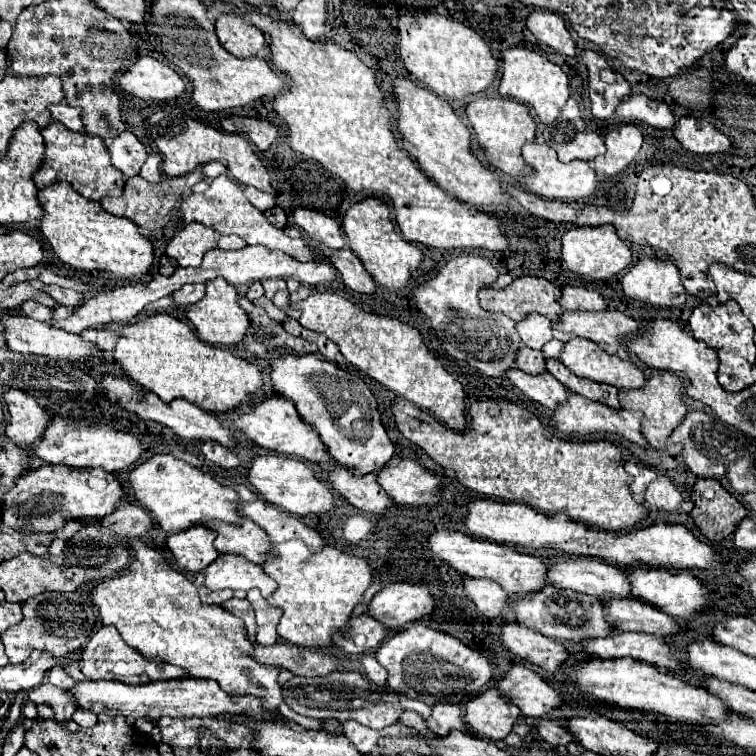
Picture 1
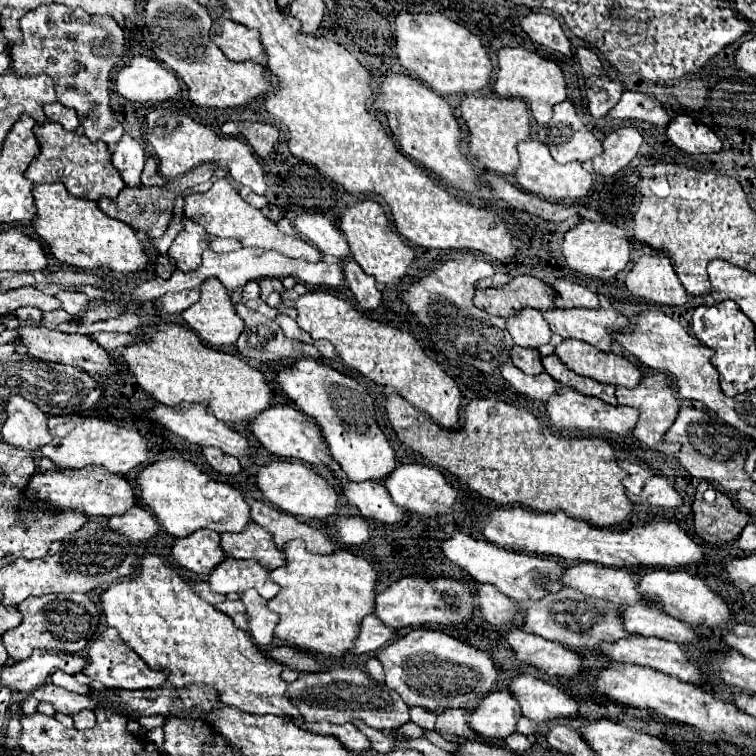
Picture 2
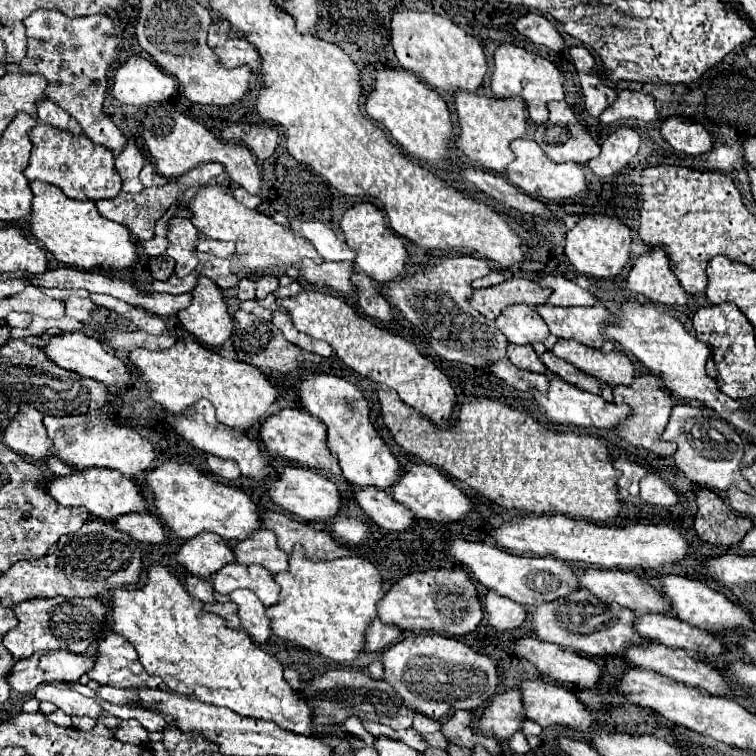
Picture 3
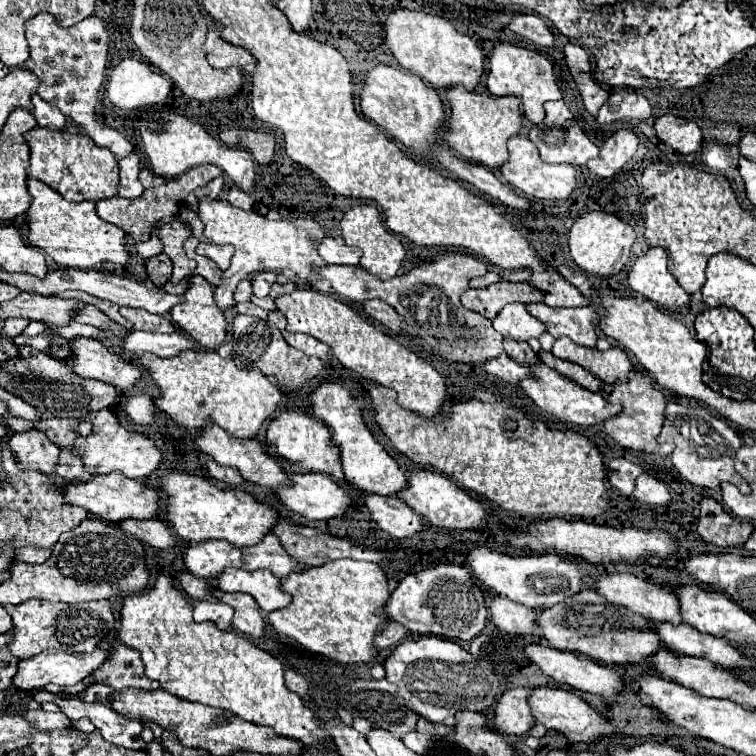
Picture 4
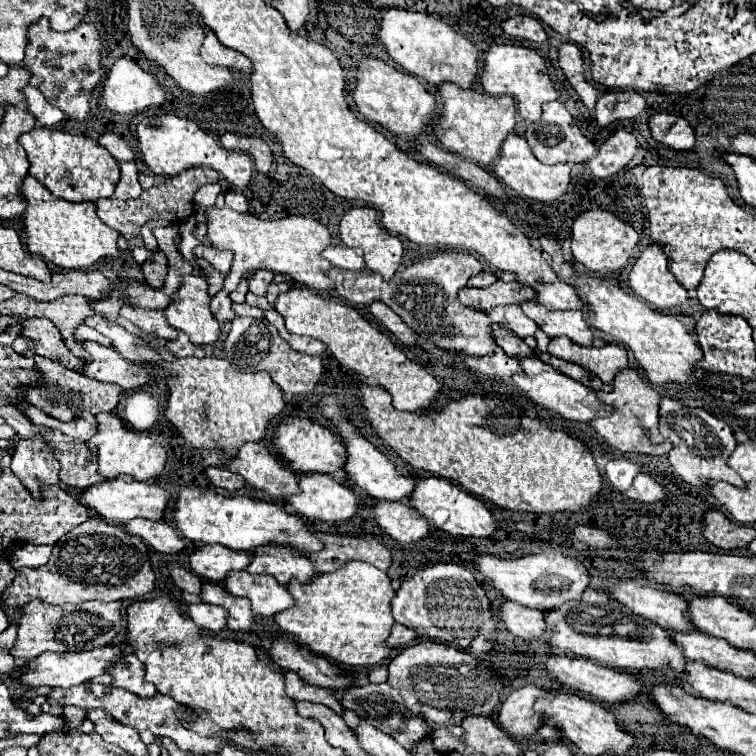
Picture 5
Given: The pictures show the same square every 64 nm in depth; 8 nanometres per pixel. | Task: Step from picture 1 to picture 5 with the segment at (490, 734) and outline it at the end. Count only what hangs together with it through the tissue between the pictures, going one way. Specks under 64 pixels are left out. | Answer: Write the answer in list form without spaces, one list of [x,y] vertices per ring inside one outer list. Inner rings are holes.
[[[524,686],[514,690],[500,706],[498,722],[504,732],[514,738],[532,736],[544,724],[544,714],[534,710],[534,702],[544,698],[544,690],[538,686]]]

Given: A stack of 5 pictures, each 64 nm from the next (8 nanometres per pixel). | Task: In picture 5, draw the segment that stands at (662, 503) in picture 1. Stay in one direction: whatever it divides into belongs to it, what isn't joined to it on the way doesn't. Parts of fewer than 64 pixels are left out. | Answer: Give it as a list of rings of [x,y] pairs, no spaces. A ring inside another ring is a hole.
[[[639,473],[632,482],[632,486],[624,492],[624,496],[628,496],[630,500],[642,503],[654,503],[664,498],[664,490],[662,486],[650,478],[648,474]]]

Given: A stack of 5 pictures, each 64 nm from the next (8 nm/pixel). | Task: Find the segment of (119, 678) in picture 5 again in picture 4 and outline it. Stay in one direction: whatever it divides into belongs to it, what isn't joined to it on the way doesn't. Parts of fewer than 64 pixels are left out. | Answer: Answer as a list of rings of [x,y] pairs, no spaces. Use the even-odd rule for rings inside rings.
[[[114,640],[110,648],[110,658],[94,672],[94,678],[116,690],[136,688],[136,690],[156,690],[158,682],[144,676],[144,664],[136,650]]]

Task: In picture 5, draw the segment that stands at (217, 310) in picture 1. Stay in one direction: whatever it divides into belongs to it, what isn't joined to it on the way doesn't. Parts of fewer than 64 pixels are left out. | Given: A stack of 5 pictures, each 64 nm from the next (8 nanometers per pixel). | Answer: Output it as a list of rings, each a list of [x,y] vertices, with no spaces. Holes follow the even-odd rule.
[[[200,274],[182,278],[172,306],[166,306],[166,322],[184,332],[192,344],[212,346],[220,336],[220,322],[210,312],[208,284]]]

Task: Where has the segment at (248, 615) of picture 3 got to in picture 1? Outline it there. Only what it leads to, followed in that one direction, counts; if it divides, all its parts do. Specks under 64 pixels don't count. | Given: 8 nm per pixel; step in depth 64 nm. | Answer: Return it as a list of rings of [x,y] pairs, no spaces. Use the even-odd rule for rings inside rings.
[[[250,590],[246,594],[246,600],[252,604],[252,610],[256,612],[256,642],[260,642],[262,646],[270,646],[276,642],[278,634],[276,634],[276,626],[278,626],[278,620],[282,616],[280,608],[274,608],[270,606],[260,590]]]

